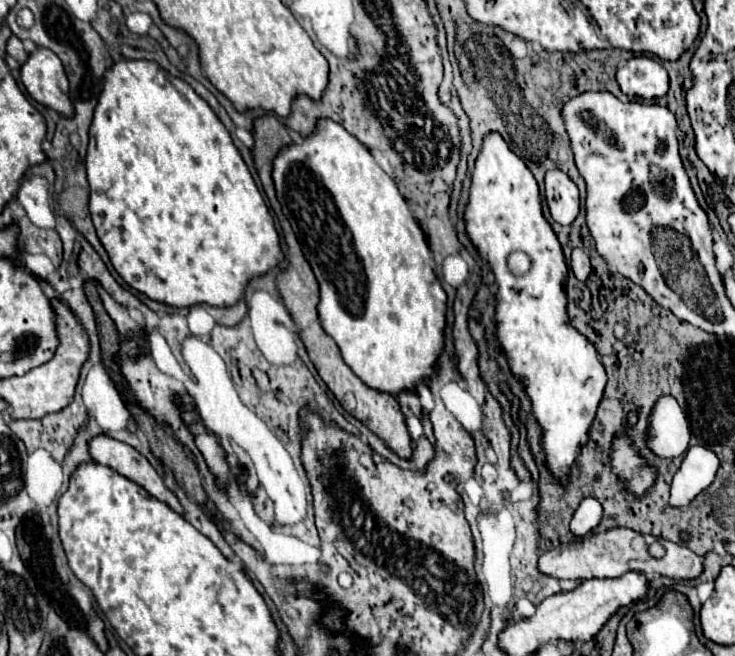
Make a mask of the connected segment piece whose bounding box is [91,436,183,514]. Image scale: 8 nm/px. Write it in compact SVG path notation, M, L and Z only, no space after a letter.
M97 436L91 442L91 456L95 462L113 468L135 484L141 484L141 488L145 488L153 498L169 504L169 508L173 508L177 514L183 514L183 506L177 496L165 486L163 478L147 462L147 458L141 456L135 448L107 436Z

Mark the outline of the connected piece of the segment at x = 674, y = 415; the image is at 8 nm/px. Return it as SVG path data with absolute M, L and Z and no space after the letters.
M671 396L659 398L649 418L651 440L649 448L663 456L675 458L689 448L689 424L685 412L679 408L677 400Z

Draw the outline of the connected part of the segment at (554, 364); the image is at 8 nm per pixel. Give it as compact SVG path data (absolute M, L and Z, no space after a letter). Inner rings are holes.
M491 132L483 140L483 150L475 162L475 172L471 178L471 198L469 208L465 212L467 218L467 234L477 246L483 260L491 266L499 290L497 290L497 332L503 346L505 356L509 358L511 370L527 384L527 394L533 402L533 414L537 422L543 428L543 448L547 452L547 466L549 470L565 484L567 472L577 456L577 448L585 444L589 426L595 418L597 404L603 396L603 388L607 382L607 374L603 370L603 364L597 358L595 346L581 336L567 318L565 306L565 276L567 276L567 264L561 250L561 244L549 226L549 222L543 218L541 212L541 198L539 198L539 186L525 166L525 162L515 156L505 140ZM515 250L523 250L531 256L533 266L529 274L517 278L507 268L507 256Z

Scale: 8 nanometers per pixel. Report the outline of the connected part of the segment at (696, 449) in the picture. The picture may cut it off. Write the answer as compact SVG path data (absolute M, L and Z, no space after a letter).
M691 446L671 482L671 506L685 506L701 494L719 470L719 458L705 446Z

